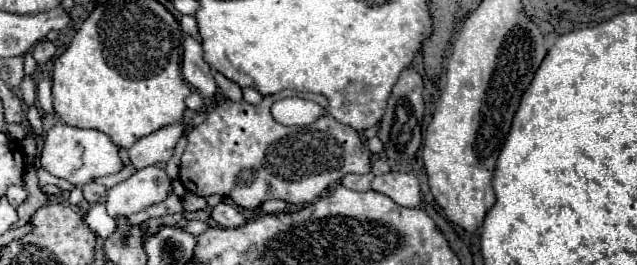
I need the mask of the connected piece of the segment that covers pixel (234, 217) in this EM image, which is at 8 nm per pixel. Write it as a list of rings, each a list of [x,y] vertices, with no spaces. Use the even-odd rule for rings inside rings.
[[[220,202],[218,206],[214,206],[210,212],[210,218],[222,228],[236,228],[236,226],[244,224],[244,220],[246,220],[234,206],[230,206],[226,202]]]

